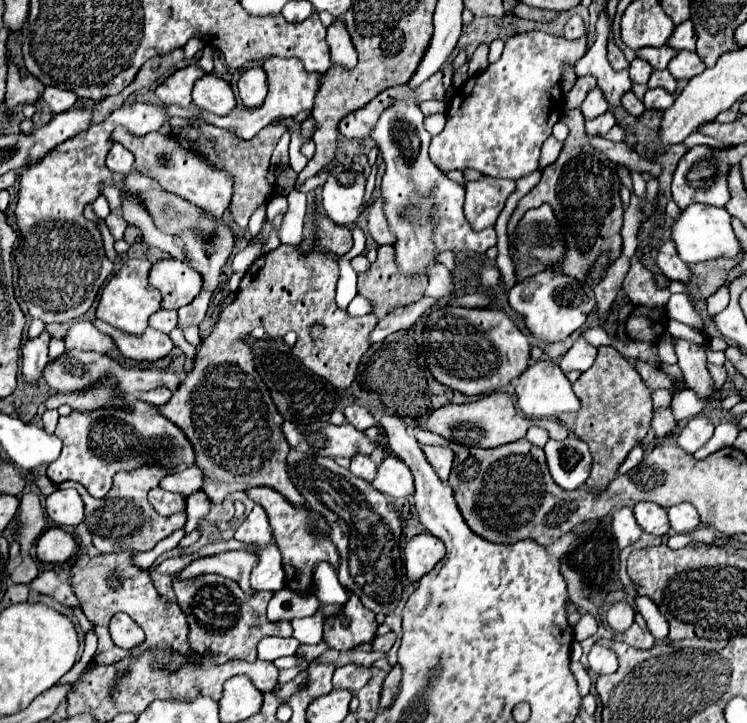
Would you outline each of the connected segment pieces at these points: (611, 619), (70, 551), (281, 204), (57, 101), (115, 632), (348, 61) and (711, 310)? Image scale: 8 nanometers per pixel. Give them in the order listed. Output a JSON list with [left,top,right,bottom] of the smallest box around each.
[[607,602,635,632],[35,526,79,564],[267,196,287,220],[43,88,77,114],[109,614,145,650],[327,20,357,70],[707,286,730,316]]

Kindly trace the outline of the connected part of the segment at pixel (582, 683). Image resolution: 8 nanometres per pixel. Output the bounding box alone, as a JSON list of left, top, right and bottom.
[573,662,591,696]

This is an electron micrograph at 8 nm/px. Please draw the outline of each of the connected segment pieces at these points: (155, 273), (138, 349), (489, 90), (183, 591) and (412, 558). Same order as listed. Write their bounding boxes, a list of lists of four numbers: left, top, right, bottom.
[[149,260,199,310],[93,320,173,362],[429,32,587,178],[173,574,291,664],[403,534,445,582]]

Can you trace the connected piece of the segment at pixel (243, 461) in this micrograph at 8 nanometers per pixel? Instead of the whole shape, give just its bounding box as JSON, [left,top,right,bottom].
[159,212,377,506]

